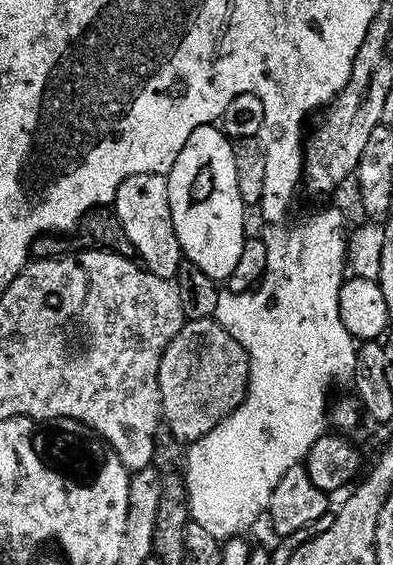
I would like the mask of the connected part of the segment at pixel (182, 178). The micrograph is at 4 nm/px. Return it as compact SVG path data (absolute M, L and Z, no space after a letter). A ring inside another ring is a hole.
M216 125L200 127L186 141L178 161L168 172L170 209L176 236L183 258L191 266L204 271L206 277L227 281L242 261L244 235L244 211L242 193L238 189L238 165L233 140L223 134Z

